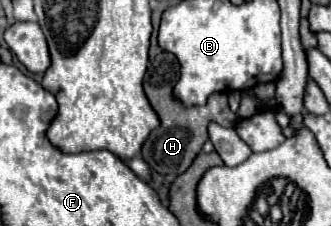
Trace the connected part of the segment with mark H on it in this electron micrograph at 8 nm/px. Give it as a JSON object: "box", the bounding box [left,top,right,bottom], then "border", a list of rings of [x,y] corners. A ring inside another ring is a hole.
{"box":[141,51,235,175],"border":[[[163,51],[149,63],[147,75],[143,79],[145,95],[151,103],[151,107],[157,111],[157,115],[161,119],[161,125],[145,141],[141,157],[151,165],[153,171],[157,171],[161,175],[181,175],[189,169],[189,165],[199,155],[203,143],[209,137],[207,135],[207,125],[211,121],[217,121],[223,127],[227,123],[229,123],[229,127],[235,127],[235,113],[231,113],[231,109],[229,109],[227,93],[211,95],[207,105],[203,105],[203,107],[189,107],[189,125],[187,125],[187,107],[181,105],[181,101],[177,101],[175,95],[173,95],[173,87],[177,85],[179,75],[181,75],[181,67],[179,67],[177,57],[173,57],[173,53],[169,53],[169,51]],[[225,109],[229,109],[229,115],[227,115]]]}

